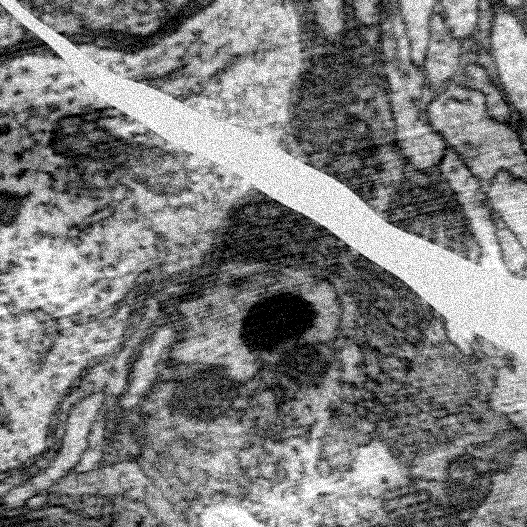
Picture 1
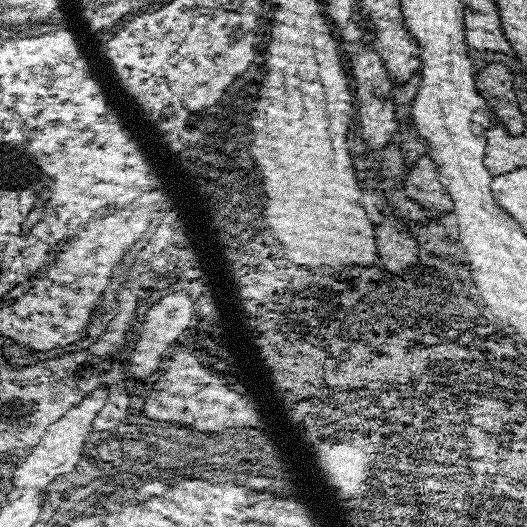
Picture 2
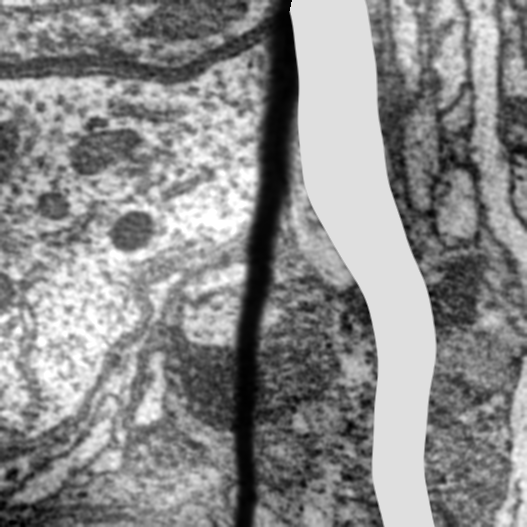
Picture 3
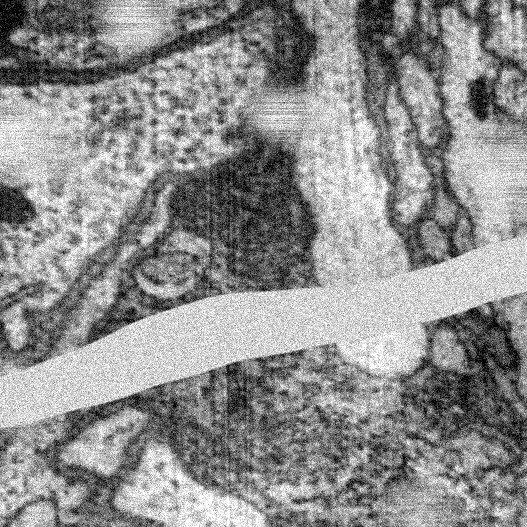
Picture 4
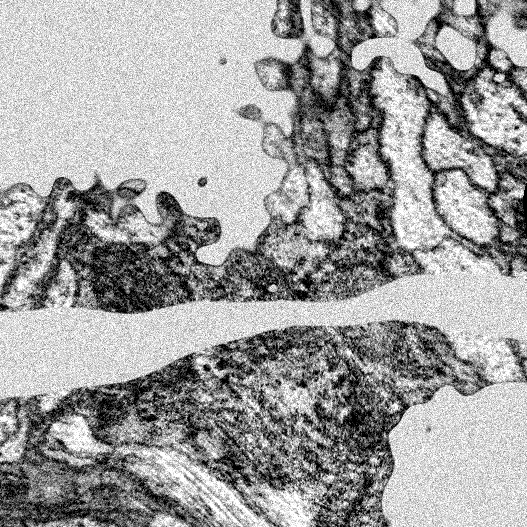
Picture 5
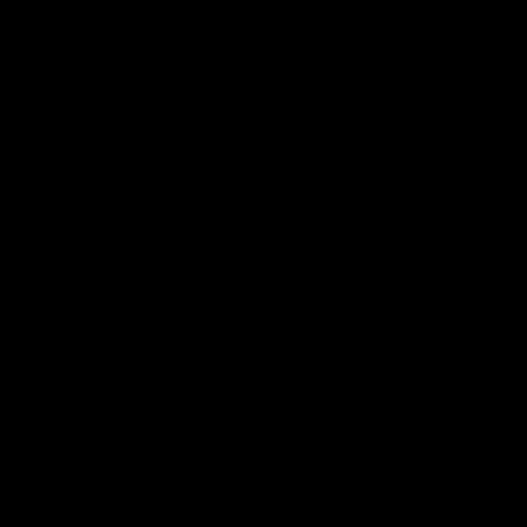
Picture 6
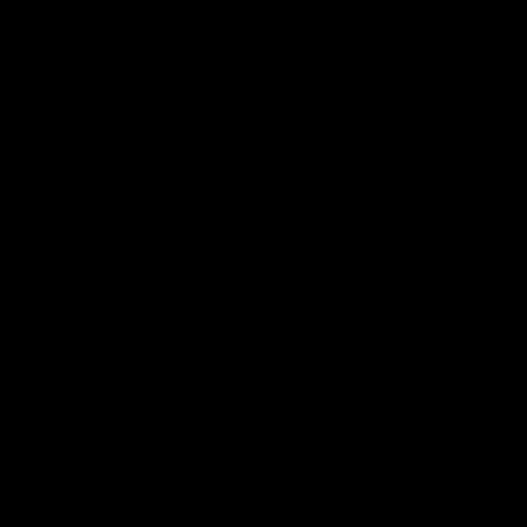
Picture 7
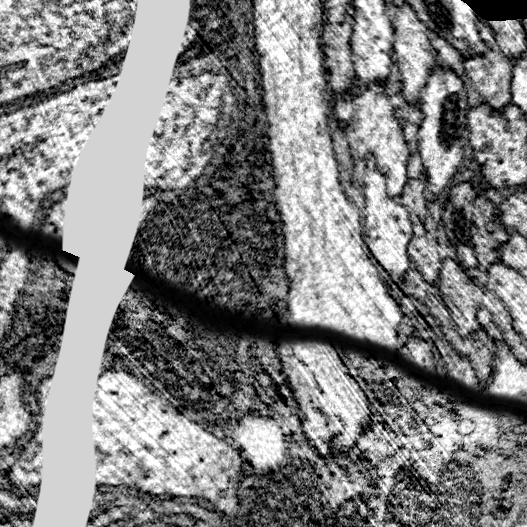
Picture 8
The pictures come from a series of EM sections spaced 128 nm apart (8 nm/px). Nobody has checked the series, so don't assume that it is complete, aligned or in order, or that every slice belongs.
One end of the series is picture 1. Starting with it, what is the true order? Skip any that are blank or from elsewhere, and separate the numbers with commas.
1, 3, 5, 2, 4, 8

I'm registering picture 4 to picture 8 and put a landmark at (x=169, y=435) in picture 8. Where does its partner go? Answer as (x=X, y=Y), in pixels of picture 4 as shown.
(x=184, y=494)

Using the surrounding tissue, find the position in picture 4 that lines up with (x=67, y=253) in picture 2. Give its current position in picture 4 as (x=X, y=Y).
(x=54, y=283)

